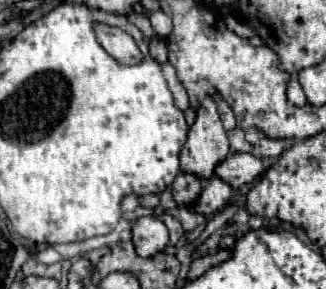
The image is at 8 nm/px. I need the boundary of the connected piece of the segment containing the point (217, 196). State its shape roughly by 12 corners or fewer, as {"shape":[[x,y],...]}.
{"shape":[[212,178],[198,200],[188,206],[196,214],[220,212],[236,194]]}

